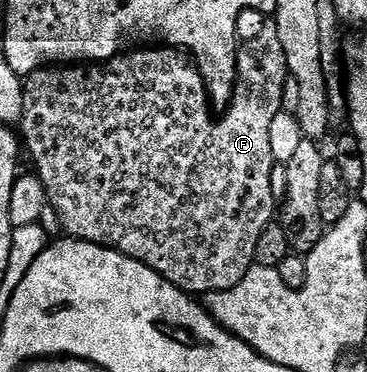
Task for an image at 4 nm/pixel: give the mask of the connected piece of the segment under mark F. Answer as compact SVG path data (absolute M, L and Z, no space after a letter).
M265 18L261 24L261 28L257 28L249 37L242 39L239 44L237 53L237 85L233 91L233 103L225 109L220 118L215 118L215 113L209 102L209 92L205 89L205 83L201 77L201 69L195 63L192 55L186 54L182 49L170 48L168 46L145 46L140 50L129 50L120 56L113 56L110 60L100 62L77 62L72 66L50 66L48 68L40 68L31 73L24 81L21 90L21 119L19 121L19 136L29 147L29 152L33 155L33 164L35 174L43 182L45 187L45 199L48 207L57 211L57 216L61 219L61 224L66 228L68 235L74 240L86 240L92 244L102 244L105 248L114 248L116 252L121 252L124 256L135 258L139 262L143 262L147 266L151 266L151 270L155 270L167 282L171 282L176 288L183 289L184 292L190 294L204 294L206 292L218 292L219 290L231 290L231 286L235 286L239 282L243 282L245 275L249 273L249 269L255 263L255 246L259 246L259 234L263 234L263 230L267 230L269 224L275 220L275 200L273 204L273 168L275 169L275 161L271 154L271 122L275 122L275 114L283 111L281 104L285 100L285 83L290 83L289 67L287 66L287 58L283 54L283 42L279 42L279 30L277 29L276 19Z

